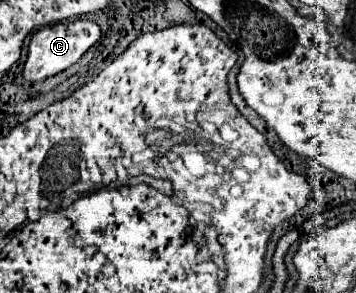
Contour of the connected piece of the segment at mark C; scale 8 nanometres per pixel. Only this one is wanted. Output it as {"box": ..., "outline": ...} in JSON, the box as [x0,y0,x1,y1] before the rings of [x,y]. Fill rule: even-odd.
{"box":[23,19,101,81],"outline":[[[85,19],[63,21],[63,23],[55,23],[55,25],[41,27],[31,37],[29,55],[27,55],[27,61],[25,61],[23,77],[27,81],[45,81],[47,77],[53,77],[53,75],[65,71],[67,67],[71,67],[73,63],[77,63],[81,59],[81,55],[91,45],[95,45],[99,41],[99,37],[101,37],[99,25],[93,23],[93,21],[85,21]]]}

